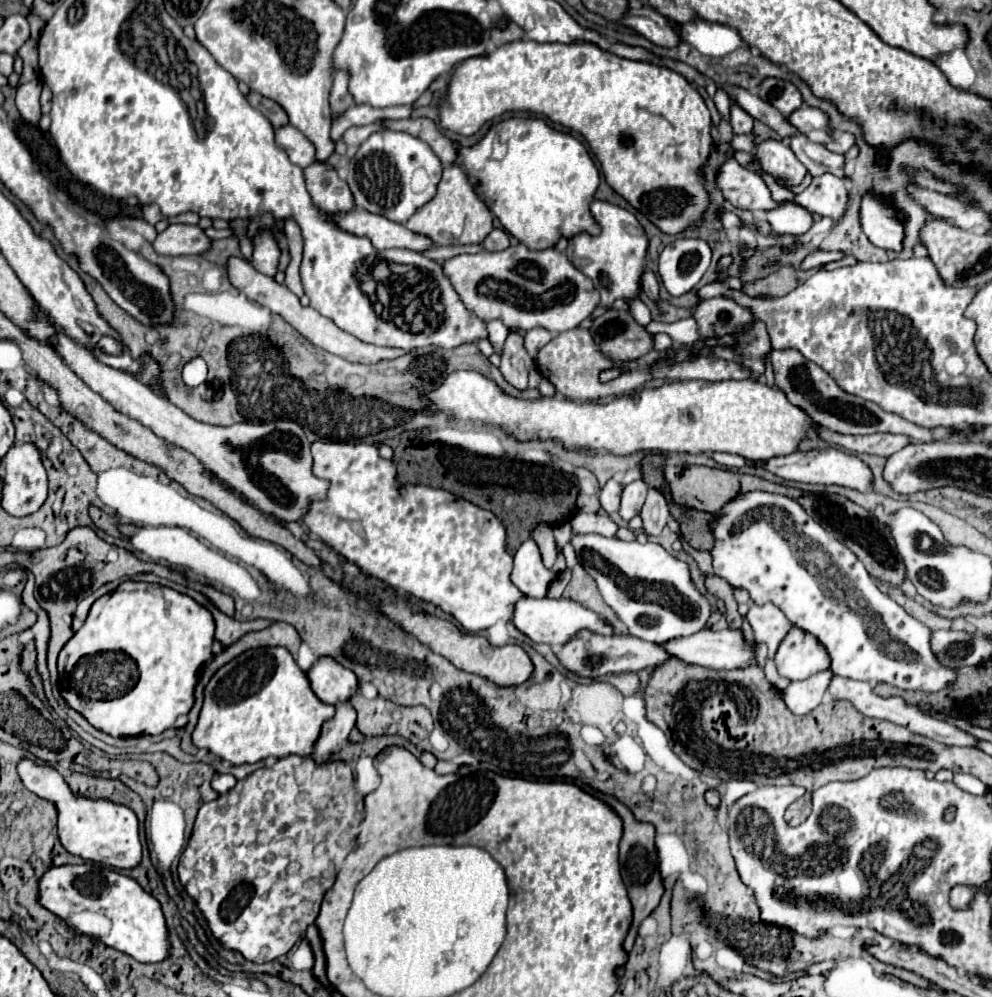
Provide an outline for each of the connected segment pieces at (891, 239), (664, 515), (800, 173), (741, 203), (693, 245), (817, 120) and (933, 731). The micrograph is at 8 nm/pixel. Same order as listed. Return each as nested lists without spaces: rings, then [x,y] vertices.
[[[868,190],[860,200],[860,224],[868,240],[884,250],[902,252],[904,248],[904,218],[892,194]]]
[[[648,488],[648,498],[640,512],[640,518],[644,524],[644,532],[648,536],[658,536],[664,530],[670,518],[670,512],[668,512],[666,498],[656,488]]]
[[[766,140],[756,146],[754,154],[768,174],[782,178],[788,186],[790,184],[798,186],[802,178],[808,174],[808,170],[800,164],[800,160],[794,156],[794,152],[788,148],[786,142]]]
[[[728,160],[720,168],[718,186],[724,192],[726,200],[736,208],[746,208],[752,212],[768,212],[782,204],[772,198],[768,184],[758,174],[742,168],[736,160]]]
[[[678,238],[660,254],[660,276],[672,296],[688,294],[710,266],[712,252],[706,242]]]
[[[802,104],[796,112],[792,112],[790,116],[786,116],[786,122],[792,124],[794,128],[798,128],[800,132],[808,132],[812,128],[818,128],[818,130],[828,130],[828,118],[816,110],[816,108],[810,108],[806,104]]]
[[[834,676],[832,678],[832,684],[828,688],[828,696],[834,698],[834,700],[848,700],[852,702],[860,712],[864,712],[866,716],[872,716],[872,718],[882,718],[882,720],[888,720],[888,722],[894,722],[894,724],[900,724],[900,726],[906,726],[910,732],[916,732],[920,736],[928,736],[940,744],[950,744],[950,746],[974,746],[976,744],[976,738],[958,730],[956,726],[950,726],[942,720],[934,720],[926,714],[922,714],[916,706],[908,704],[906,700],[898,698],[898,696],[890,696],[890,698],[882,698],[882,696],[876,696],[872,692],[872,684],[870,682],[860,682],[860,680],[850,680],[850,678],[842,678],[842,676]]]

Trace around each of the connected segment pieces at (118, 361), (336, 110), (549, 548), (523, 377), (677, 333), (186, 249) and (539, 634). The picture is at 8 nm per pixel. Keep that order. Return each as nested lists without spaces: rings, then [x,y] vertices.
[[[94,350],[94,354],[96,354],[104,364],[108,364],[108,366],[112,366],[112,368],[120,368],[120,370],[128,368],[130,362],[132,362],[132,358],[130,358],[128,352],[124,352],[122,356],[104,356],[102,352],[96,352],[96,350]]]
[[[336,70],[334,74],[334,86],[332,86],[332,92],[330,92],[330,108],[332,108],[332,114],[342,114],[346,108],[350,108],[354,104],[350,92],[348,92],[348,80],[350,80],[350,74],[346,70]]]
[[[538,522],[532,526],[532,540],[538,544],[542,552],[544,566],[551,569],[556,560],[556,546],[554,546],[554,536],[552,536],[552,526],[548,522]]]
[[[508,334],[508,340],[502,352],[502,364],[500,364],[500,372],[506,378],[506,382],[516,390],[526,390],[530,364],[532,364],[532,358],[528,356],[528,352],[524,352],[522,336]]]
[[[694,317],[682,319],[674,323],[664,323],[652,320],[646,327],[651,334],[667,333],[673,341],[673,347],[686,344],[688,346],[702,346],[702,339],[698,333],[698,325]]]
[[[170,224],[164,232],[154,240],[154,250],[166,256],[186,256],[186,254],[202,254],[208,248],[210,240],[204,230],[188,224]]]
[[[520,598],[514,604],[514,614],[512,614],[512,624],[526,634],[532,642],[544,642],[550,644],[552,648],[560,648],[560,644],[566,644],[580,628],[588,628],[600,634],[612,634],[612,628],[604,624],[604,618],[594,614],[592,610],[582,608],[580,604],[572,600],[552,600],[552,598]]]

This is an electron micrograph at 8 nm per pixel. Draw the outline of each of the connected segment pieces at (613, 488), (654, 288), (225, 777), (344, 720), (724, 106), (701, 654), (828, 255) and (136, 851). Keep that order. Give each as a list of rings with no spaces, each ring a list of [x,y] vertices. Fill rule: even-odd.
[[[610,480],[600,492],[600,506],[606,512],[616,512],[620,506],[620,494],[622,494],[622,486],[616,480]]]
[[[646,270],[644,276],[642,276],[642,290],[646,292],[646,296],[652,300],[652,302],[660,302],[660,294],[658,294],[658,280],[654,276],[654,272]]]
[[[216,774],[214,780],[212,780],[212,788],[214,788],[218,794],[228,792],[234,784],[236,784],[236,778],[234,778],[232,774]]]
[[[340,704],[336,706],[336,714],[332,720],[324,722],[322,732],[314,744],[314,762],[322,764],[328,760],[328,756],[340,752],[340,748],[346,746],[348,736],[352,728],[356,726],[356,712],[350,704]]]
[[[718,89],[714,96],[714,102],[721,117],[729,121],[730,120],[730,99],[726,94],[726,92]]]
[[[704,626],[700,632],[694,632],[690,636],[680,636],[680,638],[670,638],[662,644],[658,644],[660,648],[664,648],[670,656],[682,658],[690,664],[700,664],[706,668],[716,668],[716,670],[732,670],[732,668],[740,668],[744,664],[752,664],[756,662],[750,654],[750,646],[744,644],[742,640],[742,630],[720,630],[714,632],[708,626]]]
[[[810,252],[810,254],[802,260],[800,270],[810,270],[810,268],[822,266],[822,264],[826,264],[826,262],[830,262],[830,260],[838,260],[838,258],[842,258],[842,256],[844,256],[842,252]]]
[[[22,760],[18,774],[24,786],[38,794],[40,798],[50,800],[58,810],[58,836],[62,846],[84,860],[98,862],[112,868],[134,868],[142,858],[142,844],[138,838],[138,820],[136,814],[124,806],[106,798],[78,796],[70,790],[64,778],[50,766],[36,764],[32,760]]]

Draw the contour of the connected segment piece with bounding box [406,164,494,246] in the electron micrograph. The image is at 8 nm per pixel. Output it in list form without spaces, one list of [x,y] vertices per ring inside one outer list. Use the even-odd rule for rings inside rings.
[[[452,164],[444,168],[436,196],[424,208],[420,208],[420,212],[416,212],[412,220],[408,220],[406,228],[412,230],[414,234],[428,236],[434,242],[434,246],[460,246],[460,244],[482,244],[494,226],[488,206],[476,196],[464,168]]]

